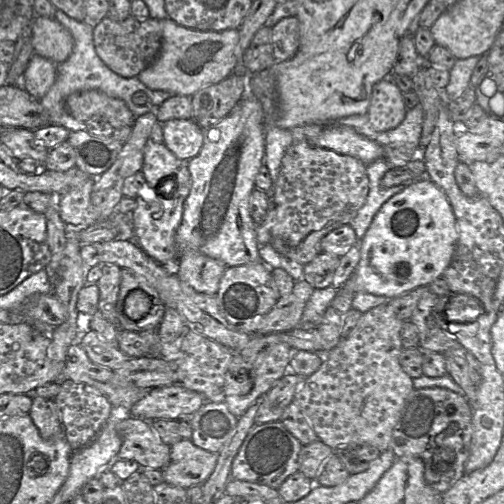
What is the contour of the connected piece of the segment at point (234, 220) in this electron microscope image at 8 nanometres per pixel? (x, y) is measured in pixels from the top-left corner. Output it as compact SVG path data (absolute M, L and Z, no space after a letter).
M247 88L246 95L236 103L226 117L204 130L200 152L187 163L191 186L175 236L179 255L182 251L193 250L220 260L227 267L262 262L258 253L260 245L256 237L256 224L250 214L250 197L255 188L255 177L264 162L265 129L262 104Z

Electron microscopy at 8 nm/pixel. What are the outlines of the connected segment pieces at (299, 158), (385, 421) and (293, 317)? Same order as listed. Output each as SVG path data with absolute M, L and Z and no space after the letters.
M306 140L294 143L285 152L274 187L275 220L269 244L279 254L302 265L322 253L320 242L329 232L348 225L364 206L369 193L367 165L359 159L310 145Z
M387 303L363 313L351 335L346 339L341 339L340 342L326 354L321 354L323 355L321 366L313 374L307 376L296 391L293 401L299 406L302 414L316 433L318 440L331 449L334 450L340 446L349 444L366 444L377 448L381 453L389 449L393 429L398 422L405 400L414 390L413 379L403 371L400 365L400 354L402 352L401 331L404 322L405 321L401 321L394 315Z
M305 279L296 281L292 291L280 297L262 318L255 334L285 332L300 326L303 311L313 290L314 288Z

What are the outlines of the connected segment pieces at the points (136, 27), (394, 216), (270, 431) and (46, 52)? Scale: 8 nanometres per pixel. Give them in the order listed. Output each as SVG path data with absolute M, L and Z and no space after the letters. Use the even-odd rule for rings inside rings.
M130 15L123 21L114 21L106 16L98 24L93 25L93 40L97 55L113 72L124 78L137 77L137 75L150 66L159 55L162 44L162 28L157 19L149 17L145 20L139 20Z
M423 177L390 198L374 217L359 242L360 260L346 283L347 290L393 299L442 277L450 265L458 230L446 194Z
M280 421L256 424L232 462L231 478L278 489L285 479L299 471L298 456L302 446Z
M35 15L32 22L34 53L56 64L64 62L74 47L72 34L55 18Z

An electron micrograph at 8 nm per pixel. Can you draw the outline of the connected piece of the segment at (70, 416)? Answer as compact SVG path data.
M67 378L61 381L61 390L53 399L59 412L64 429L64 436L73 452L91 444L105 424L112 417L112 405L96 388L87 384L76 383Z

